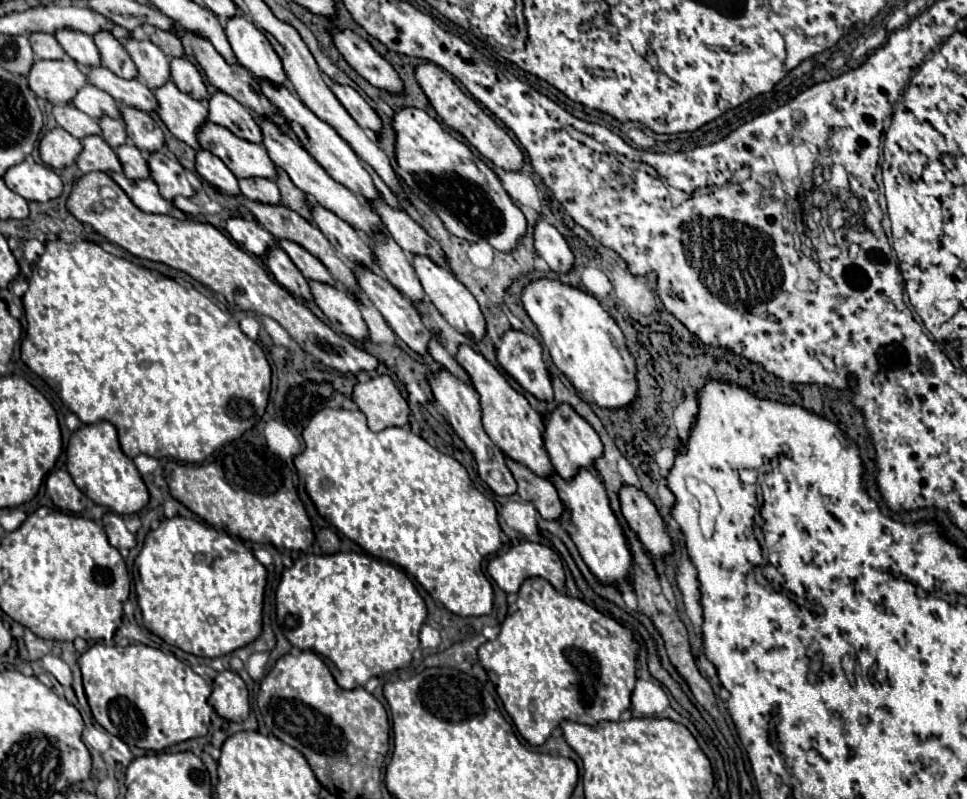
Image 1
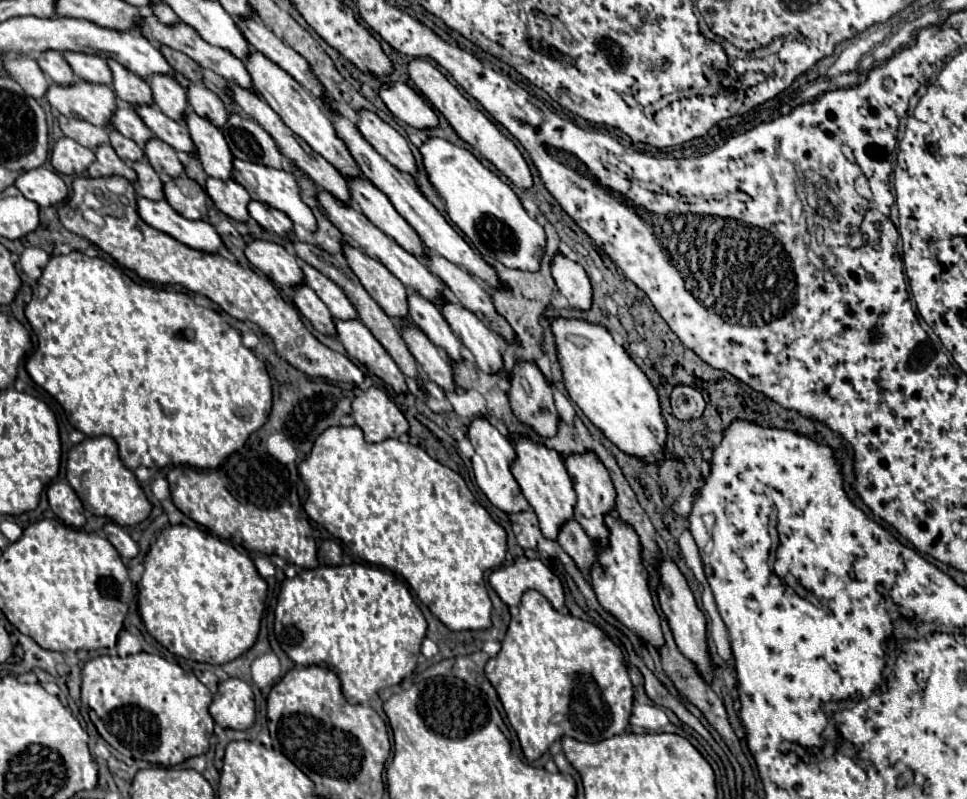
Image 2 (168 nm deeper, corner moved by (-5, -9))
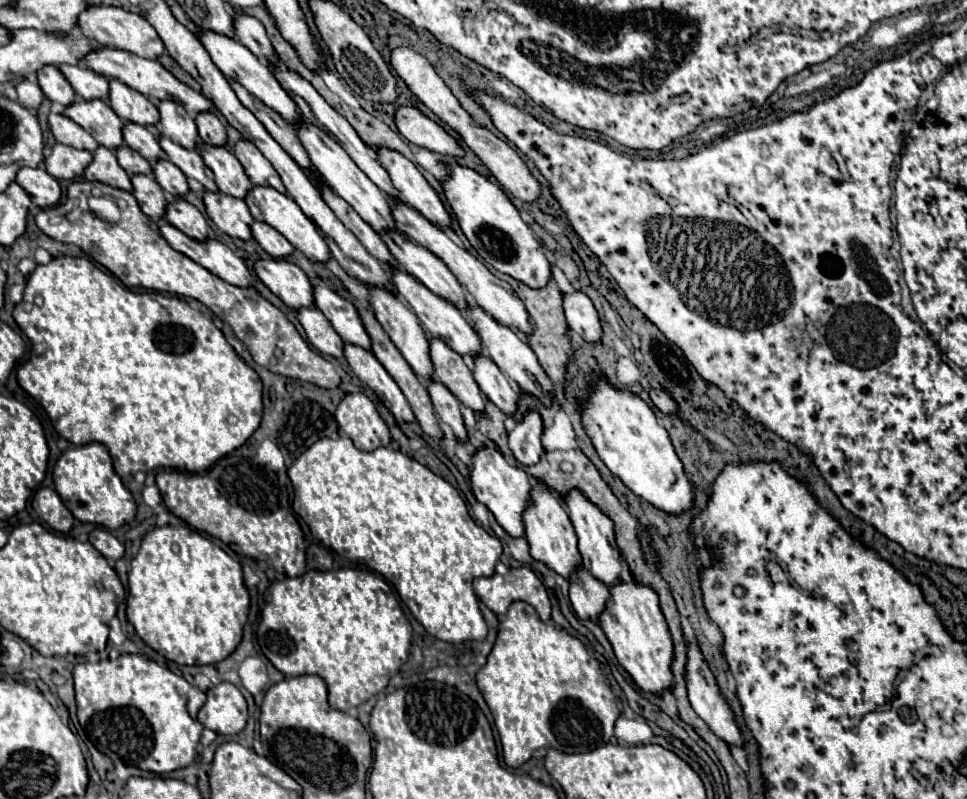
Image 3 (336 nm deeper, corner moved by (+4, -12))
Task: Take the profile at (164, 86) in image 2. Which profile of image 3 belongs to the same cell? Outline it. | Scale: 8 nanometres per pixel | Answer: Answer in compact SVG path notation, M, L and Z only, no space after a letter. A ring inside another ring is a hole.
M164 100L158 106L160 110L160 132L168 136L172 142L180 144L182 148L196 150L196 144L200 144L200 136L196 132L194 118L176 102Z

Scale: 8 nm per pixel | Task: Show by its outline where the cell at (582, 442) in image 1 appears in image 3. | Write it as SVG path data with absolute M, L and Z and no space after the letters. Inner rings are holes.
M572 490L566 496L566 508L568 508L568 516L574 524L576 536L578 536L578 548L582 554L582 566L602 584L612 586L622 578L622 564L620 564L620 550L616 546L614 540L614 528L608 516L604 516L590 500L586 500L578 490Z

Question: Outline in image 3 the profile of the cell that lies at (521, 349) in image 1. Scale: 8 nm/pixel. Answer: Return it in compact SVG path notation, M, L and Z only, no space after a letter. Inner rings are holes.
M528 412L522 422L508 434L508 444L514 454L514 458L522 466L534 466L540 460L542 454L542 420L538 414Z

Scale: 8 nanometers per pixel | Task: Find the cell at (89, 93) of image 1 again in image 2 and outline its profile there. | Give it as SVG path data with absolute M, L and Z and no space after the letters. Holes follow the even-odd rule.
M131 107L125 109L115 109L111 119L109 119L109 127L117 129L121 135L137 141L137 145L145 145L147 139L153 137L153 133L149 131L149 127L137 117L137 113Z

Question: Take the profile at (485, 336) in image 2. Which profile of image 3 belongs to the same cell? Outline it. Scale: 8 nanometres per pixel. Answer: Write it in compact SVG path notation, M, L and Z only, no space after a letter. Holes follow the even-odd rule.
M476 356L474 358L474 380L478 382L480 390L484 392L484 396L496 404L504 414L514 416L518 410L518 402L520 402L520 394L510 386L508 378L500 372L500 368L488 360L486 356Z

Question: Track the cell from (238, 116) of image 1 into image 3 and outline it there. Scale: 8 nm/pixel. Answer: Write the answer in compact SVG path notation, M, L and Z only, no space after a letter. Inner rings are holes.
M240 140L238 144L234 144L234 148L228 148L244 166L248 178L256 184L256 186L270 186L276 188L278 192L286 194L286 188L278 176L278 172L272 168L272 164L262 156L262 152L248 140Z

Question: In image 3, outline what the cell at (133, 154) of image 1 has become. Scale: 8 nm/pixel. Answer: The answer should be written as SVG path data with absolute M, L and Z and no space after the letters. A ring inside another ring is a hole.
M132 176L132 184L134 184L134 198L138 200L138 206L142 208L142 212L150 218L164 218L164 208L168 206L166 198L164 198L164 190L160 188L160 184L156 184L154 176Z

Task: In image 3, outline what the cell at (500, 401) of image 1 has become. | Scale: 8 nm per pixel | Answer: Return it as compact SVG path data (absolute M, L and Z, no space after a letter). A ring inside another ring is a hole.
M532 490L530 506L524 512L524 524L526 524L526 540L530 544L530 556L538 562L544 562L550 570L554 570L562 578L570 580L570 576L582 566L582 560L572 522L566 514L564 504L552 494L552 490L546 492Z

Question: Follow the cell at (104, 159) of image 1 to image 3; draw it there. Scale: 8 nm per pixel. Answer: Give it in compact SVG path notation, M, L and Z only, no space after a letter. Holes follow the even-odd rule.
M100 146L94 152L94 162L84 170L84 176L90 182L102 182L108 184L112 188L120 188L126 192L132 192L132 182L130 176L124 172L124 168L118 164L114 152L110 152L108 148Z

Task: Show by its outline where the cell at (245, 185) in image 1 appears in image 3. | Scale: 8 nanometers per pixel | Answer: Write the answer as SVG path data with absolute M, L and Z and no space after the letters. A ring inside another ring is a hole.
M254 222L252 224L252 234L256 238L256 242L272 256L272 258L286 258L294 252L292 244L288 244L288 240L284 240L284 236L280 236L280 232L276 232L272 226L264 224L264 222Z

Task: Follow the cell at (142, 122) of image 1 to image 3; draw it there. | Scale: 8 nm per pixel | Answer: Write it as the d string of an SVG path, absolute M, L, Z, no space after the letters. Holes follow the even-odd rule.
M158 160L154 164L154 176L156 176L156 182L172 196L186 196L188 194L188 182L186 182L186 176L182 174L180 168L176 168L172 162L168 160Z

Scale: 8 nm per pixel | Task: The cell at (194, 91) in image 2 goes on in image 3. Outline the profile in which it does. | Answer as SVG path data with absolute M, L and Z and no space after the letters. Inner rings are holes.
M212 112L198 114L196 116L196 126L198 126L202 142L212 144L212 146L226 146L228 136L226 136L226 128L224 128L218 114L212 114Z

